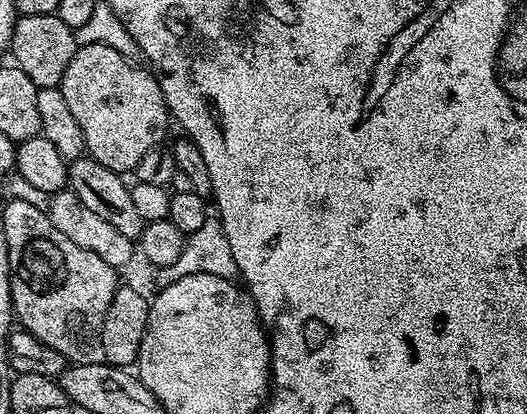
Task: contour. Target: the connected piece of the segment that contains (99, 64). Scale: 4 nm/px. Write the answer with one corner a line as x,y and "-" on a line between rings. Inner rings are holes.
84,44
68,62
60,85
68,110
83,131
89,159
119,174
133,173
140,158
165,141
166,127
172,124
157,76
138,67
142,66
125,60
112,46

